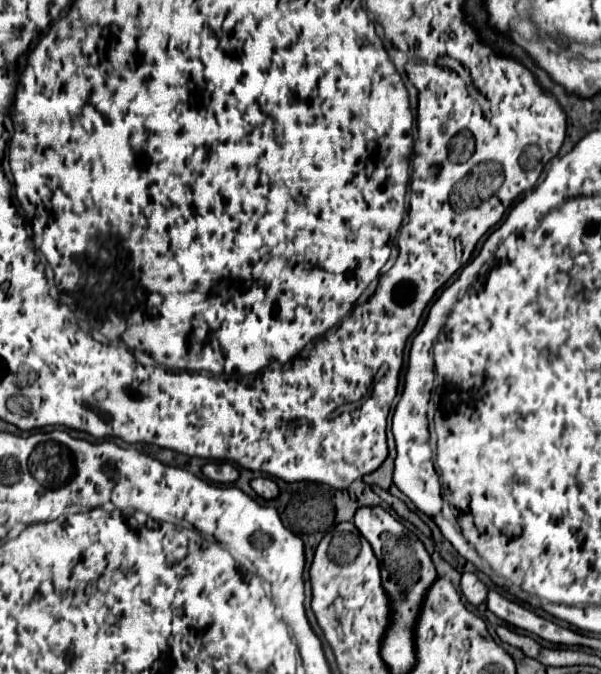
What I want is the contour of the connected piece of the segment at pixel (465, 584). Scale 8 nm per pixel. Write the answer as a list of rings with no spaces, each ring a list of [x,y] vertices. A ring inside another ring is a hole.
[[[463,573],[461,591],[467,597],[467,601],[475,607],[479,607],[481,603],[487,601],[487,587],[473,573]]]

